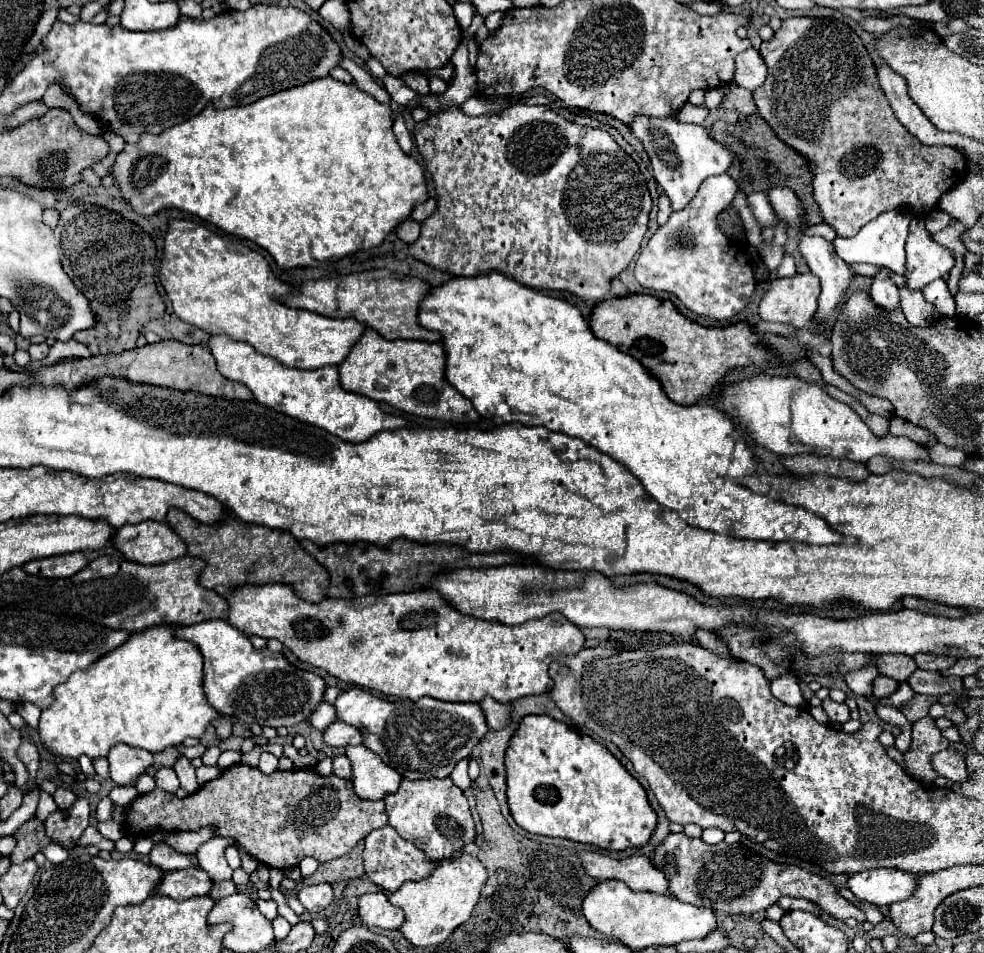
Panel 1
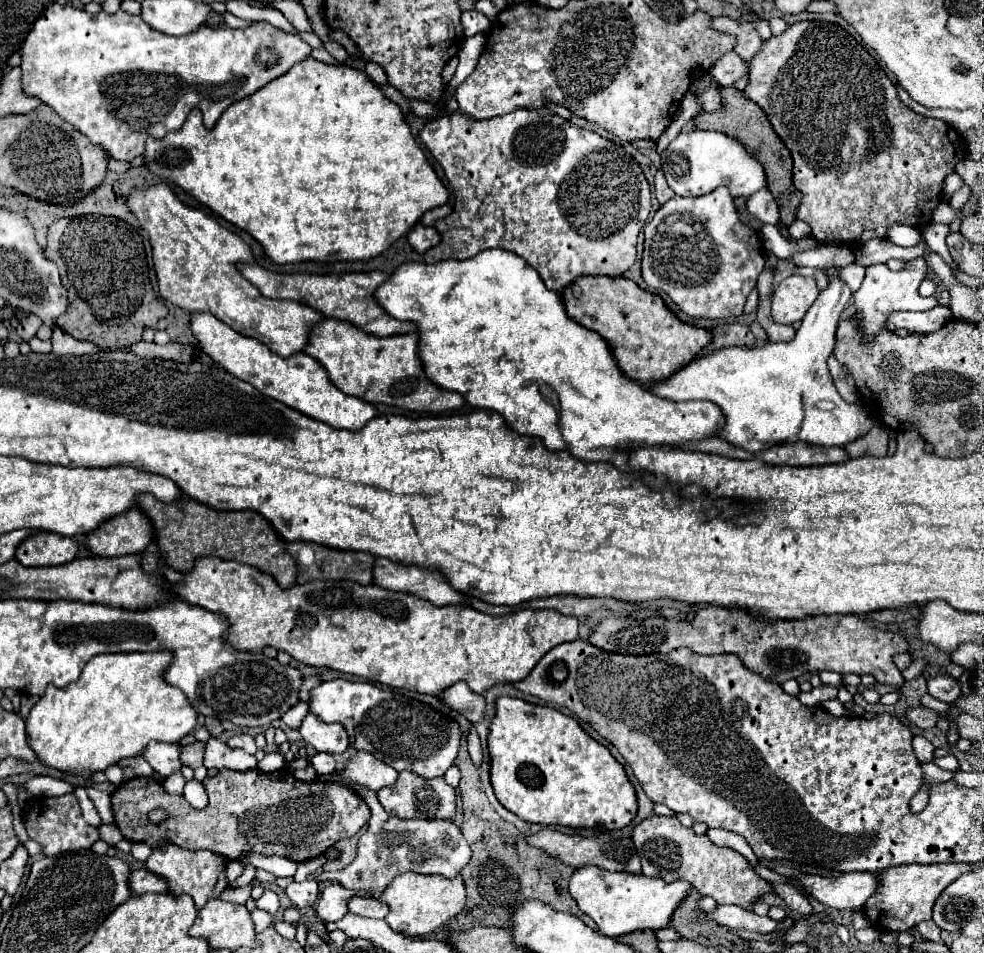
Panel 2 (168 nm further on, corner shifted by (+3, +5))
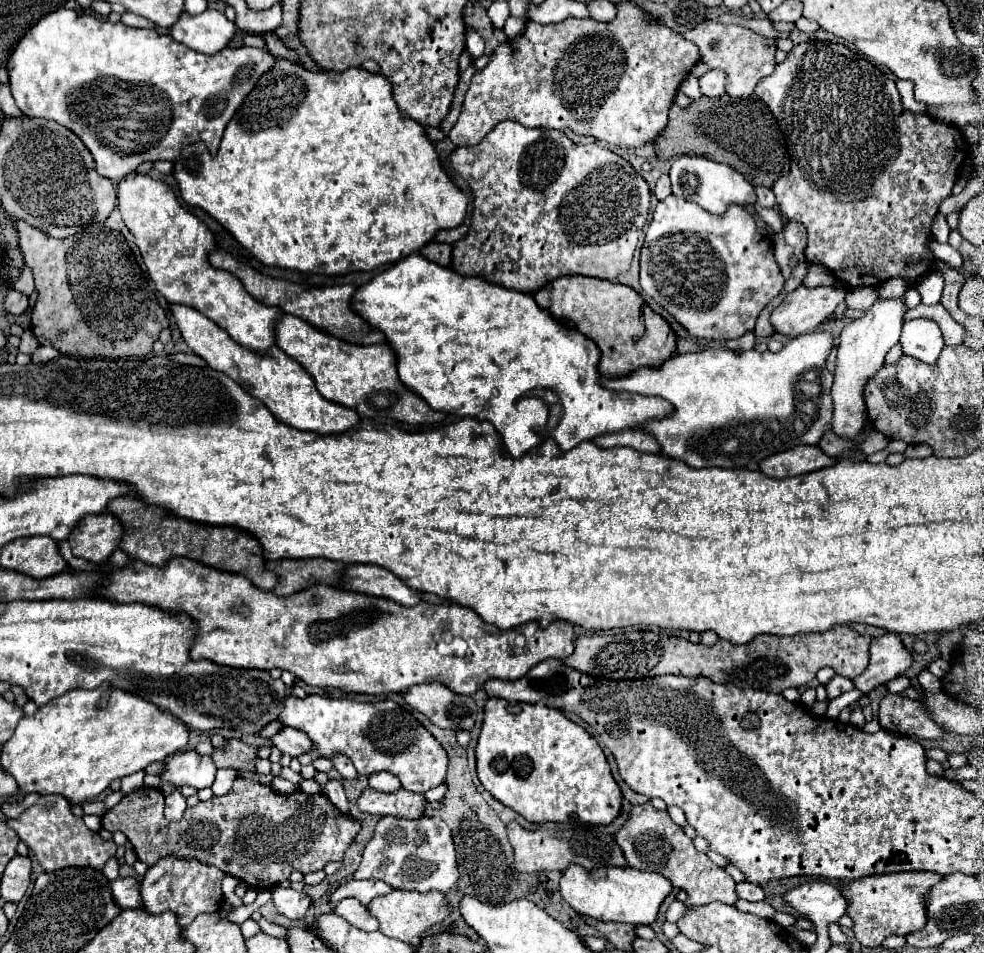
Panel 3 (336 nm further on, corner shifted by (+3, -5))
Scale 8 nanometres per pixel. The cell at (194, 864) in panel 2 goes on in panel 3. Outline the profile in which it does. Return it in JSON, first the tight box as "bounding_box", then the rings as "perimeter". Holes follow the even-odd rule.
{"bounding_box":[141,858,225,928],"perimeter":[[[163,858],[153,868],[147,870],[141,882],[143,908],[149,914],[163,914],[171,910],[177,914],[179,926],[185,928],[195,920],[195,916],[205,912],[217,912],[223,906],[223,896],[221,896],[223,876],[225,874],[215,866],[207,866],[191,860],[179,860],[179,858]]]}

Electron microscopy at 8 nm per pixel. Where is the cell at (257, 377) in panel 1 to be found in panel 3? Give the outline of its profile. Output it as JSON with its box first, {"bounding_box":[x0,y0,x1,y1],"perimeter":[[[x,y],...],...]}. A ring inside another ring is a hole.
{"bounding_box":[169,304,359,434],"perimeter":[[[169,304],[169,312],[175,318],[175,324],[185,340],[185,344],[199,354],[213,370],[219,370],[227,376],[231,376],[247,394],[259,398],[273,416],[277,416],[279,422],[297,428],[297,430],[309,430],[319,434],[337,434],[353,428],[359,422],[359,416],[355,410],[345,408],[341,404],[333,404],[331,400],[325,400],[317,388],[313,378],[305,372],[305,368],[299,366],[293,358],[289,358],[283,350],[277,346],[271,346],[267,354],[251,352],[231,340],[231,336],[217,328],[209,318],[205,318],[201,312],[185,306],[185,304]]]}

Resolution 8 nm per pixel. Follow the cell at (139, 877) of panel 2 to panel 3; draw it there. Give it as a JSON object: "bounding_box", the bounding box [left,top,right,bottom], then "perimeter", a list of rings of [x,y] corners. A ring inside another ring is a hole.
{"bounding_box":[109,878,141,908],"perimeter":[[[117,878],[109,884],[111,884],[117,906],[121,906],[121,908],[139,908],[141,906],[139,882],[135,878]]]}

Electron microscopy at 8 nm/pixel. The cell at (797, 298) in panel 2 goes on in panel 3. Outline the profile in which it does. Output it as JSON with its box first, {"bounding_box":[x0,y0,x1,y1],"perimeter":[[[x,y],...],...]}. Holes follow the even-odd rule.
{"bounding_box":[771,288,845,336],"perimeter":[[[797,288],[771,312],[771,326],[777,334],[801,336],[813,332],[845,300],[843,288]]]}

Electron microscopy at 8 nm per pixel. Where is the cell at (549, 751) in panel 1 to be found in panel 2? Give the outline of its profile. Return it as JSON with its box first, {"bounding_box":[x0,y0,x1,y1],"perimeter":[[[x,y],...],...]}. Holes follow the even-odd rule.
{"bounding_box":[489,698,637,830],"perimeter":[[[499,698],[497,712],[489,732],[491,754],[491,784],[497,800],[525,822],[545,826],[569,826],[621,830],[631,824],[637,814],[637,794],[629,782],[625,768],[611,756],[611,752],[593,740],[571,716],[561,714],[549,706],[535,706],[519,698]]]}

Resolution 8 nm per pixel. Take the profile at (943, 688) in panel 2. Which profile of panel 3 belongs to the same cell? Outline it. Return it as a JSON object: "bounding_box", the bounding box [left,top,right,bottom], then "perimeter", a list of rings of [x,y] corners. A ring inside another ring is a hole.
{"bounding_box":[917,670,941,692],"perimeter":[[[921,670],[919,676],[917,676],[917,680],[923,684],[923,688],[927,688],[927,690],[931,690],[931,692],[941,690],[941,682],[939,682],[939,678],[933,676],[929,670]]]}

